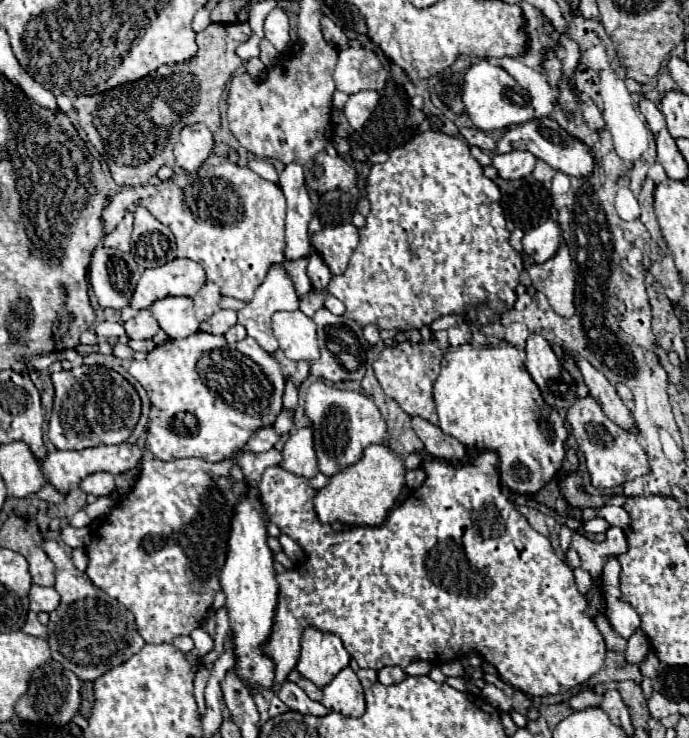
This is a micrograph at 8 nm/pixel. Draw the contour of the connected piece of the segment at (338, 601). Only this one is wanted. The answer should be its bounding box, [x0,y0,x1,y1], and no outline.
[259,449,607,697]

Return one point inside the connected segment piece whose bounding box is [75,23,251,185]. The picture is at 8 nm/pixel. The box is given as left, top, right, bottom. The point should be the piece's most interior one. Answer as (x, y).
(134, 127)

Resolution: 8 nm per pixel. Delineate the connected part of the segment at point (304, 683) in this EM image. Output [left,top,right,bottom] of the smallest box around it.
[297,677,321,701]

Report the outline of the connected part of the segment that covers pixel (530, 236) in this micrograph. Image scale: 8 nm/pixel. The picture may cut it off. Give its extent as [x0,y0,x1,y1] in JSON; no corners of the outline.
[523,219,561,263]

